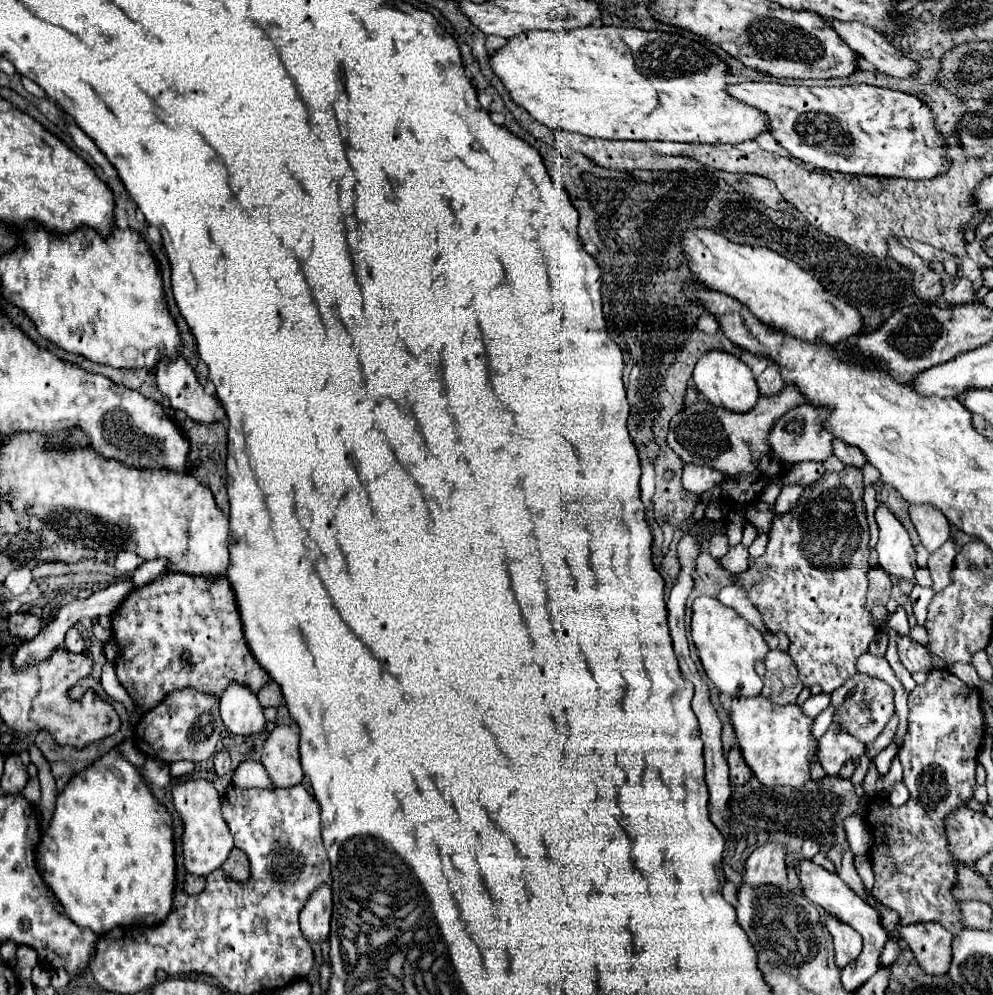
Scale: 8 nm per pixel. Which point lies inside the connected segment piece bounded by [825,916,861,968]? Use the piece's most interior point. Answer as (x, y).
(847, 942)

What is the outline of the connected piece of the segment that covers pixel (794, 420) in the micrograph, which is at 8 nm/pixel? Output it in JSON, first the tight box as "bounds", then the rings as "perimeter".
{"bounds":[759,404,835,476],"perimeter":[[[811,404],[799,406],[797,412],[787,412],[771,430],[769,442],[771,442],[771,454],[763,456],[759,460],[759,470],[767,476],[773,476],[771,470],[775,470],[775,474],[781,472],[781,464],[797,464],[803,460],[827,460],[831,456],[831,440],[835,436],[831,436],[831,432],[825,430],[825,420],[831,414],[831,408],[815,408]]]}

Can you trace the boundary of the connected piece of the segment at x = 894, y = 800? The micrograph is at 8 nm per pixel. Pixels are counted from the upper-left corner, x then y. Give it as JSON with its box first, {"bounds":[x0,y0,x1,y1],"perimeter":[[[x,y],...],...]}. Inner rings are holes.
{"bounds":[889,784,909,806],"perimeter":[[[893,784],[893,790],[891,790],[891,794],[889,794],[889,802],[893,804],[893,806],[901,806],[901,804],[905,804],[907,802],[907,798],[909,798],[909,792],[907,792],[907,788],[905,788],[905,784]]]}

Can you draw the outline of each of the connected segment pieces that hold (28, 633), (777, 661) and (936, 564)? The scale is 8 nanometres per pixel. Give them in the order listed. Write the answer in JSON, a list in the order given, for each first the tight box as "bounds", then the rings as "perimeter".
[{"bounds":[7,614,43,640],"perimeter":[[[9,614],[7,624],[9,634],[21,640],[33,640],[33,636],[37,636],[43,626],[43,622],[33,614]]]},{"bounds":[761,650,803,704],"perimeter":[[[770,650],[765,656],[765,676],[761,694],[767,696],[773,704],[793,704],[803,690],[795,662],[791,662],[787,652]]]},{"bounds":[929,540,955,592],"perimeter":[[[947,540],[947,544],[943,544],[935,554],[929,556],[929,572],[933,578],[933,590],[941,592],[943,588],[947,588],[951,584],[951,568],[955,568],[955,540]]]}]

